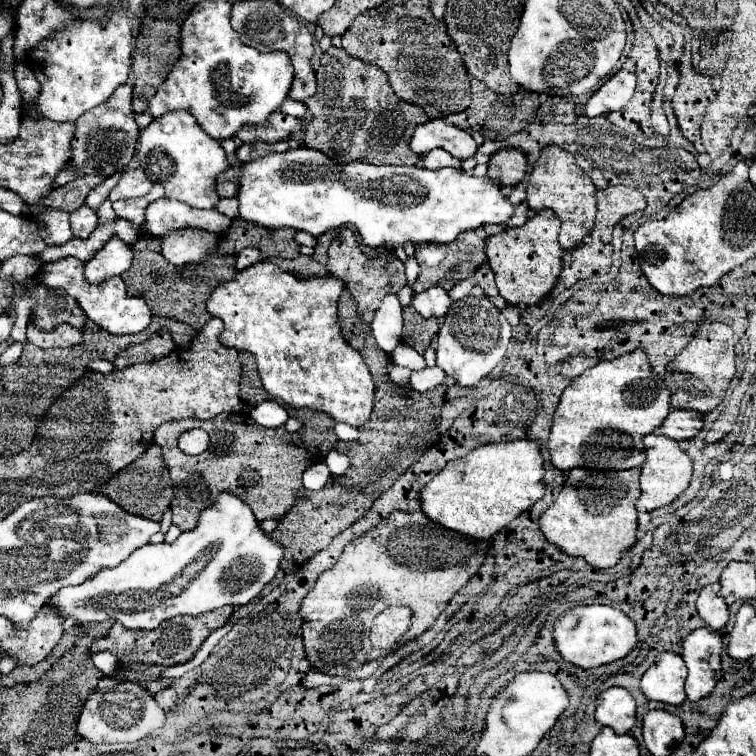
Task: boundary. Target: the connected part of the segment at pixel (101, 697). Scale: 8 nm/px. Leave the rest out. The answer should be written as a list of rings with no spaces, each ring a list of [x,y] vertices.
[[[118,682],[110,690],[96,690],[88,696],[78,718],[78,734],[92,744],[142,740],[164,724],[164,710],[154,696],[136,682]]]

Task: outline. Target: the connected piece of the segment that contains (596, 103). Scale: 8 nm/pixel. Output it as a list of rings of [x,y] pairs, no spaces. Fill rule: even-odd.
[[[628,70],[616,72],[598,92],[590,96],[590,100],[586,102],[586,116],[594,118],[600,114],[622,110],[630,102],[634,88],[636,88],[636,74]]]

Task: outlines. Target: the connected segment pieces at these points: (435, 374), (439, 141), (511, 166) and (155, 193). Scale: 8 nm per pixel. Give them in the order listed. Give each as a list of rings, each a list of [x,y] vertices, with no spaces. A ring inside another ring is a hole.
[[[434,366],[434,368],[426,368],[422,372],[412,372],[410,376],[410,386],[416,390],[416,392],[426,392],[426,390],[432,390],[436,386],[440,386],[444,382],[446,374]]]
[[[434,118],[426,124],[420,124],[420,130],[416,130],[412,136],[410,148],[416,154],[426,154],[434,148],[442,148],[460,160],[476,154],[474,138],[466,130],[450,124],[444,118]]]
[[[506,148],[506,150],[498,150],[496,154],[492,154],[488,176],[492,178],[500,176],[502,186],[516,186],[524,178],[524,170],[526,170],[524,152],[516,148]]]
[[[154,184],[154,188],[150,190],[150,194],[142,196],[142,198],[132,198],[132,200],[118,200],[112,202],[112,208],[116,212],[118,218],[124,218],[128,222],[132,222],[138,230],[144,228],[144,212],[146,206],[158,198],[164,196],[164,186],[162,184]]]

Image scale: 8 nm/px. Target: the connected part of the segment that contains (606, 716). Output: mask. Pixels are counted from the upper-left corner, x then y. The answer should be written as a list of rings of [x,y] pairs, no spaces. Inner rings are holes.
[[[608,688],[596,700],[596,720],[618,734],[630,732],[636,724],[636,702],[624,688]]]

